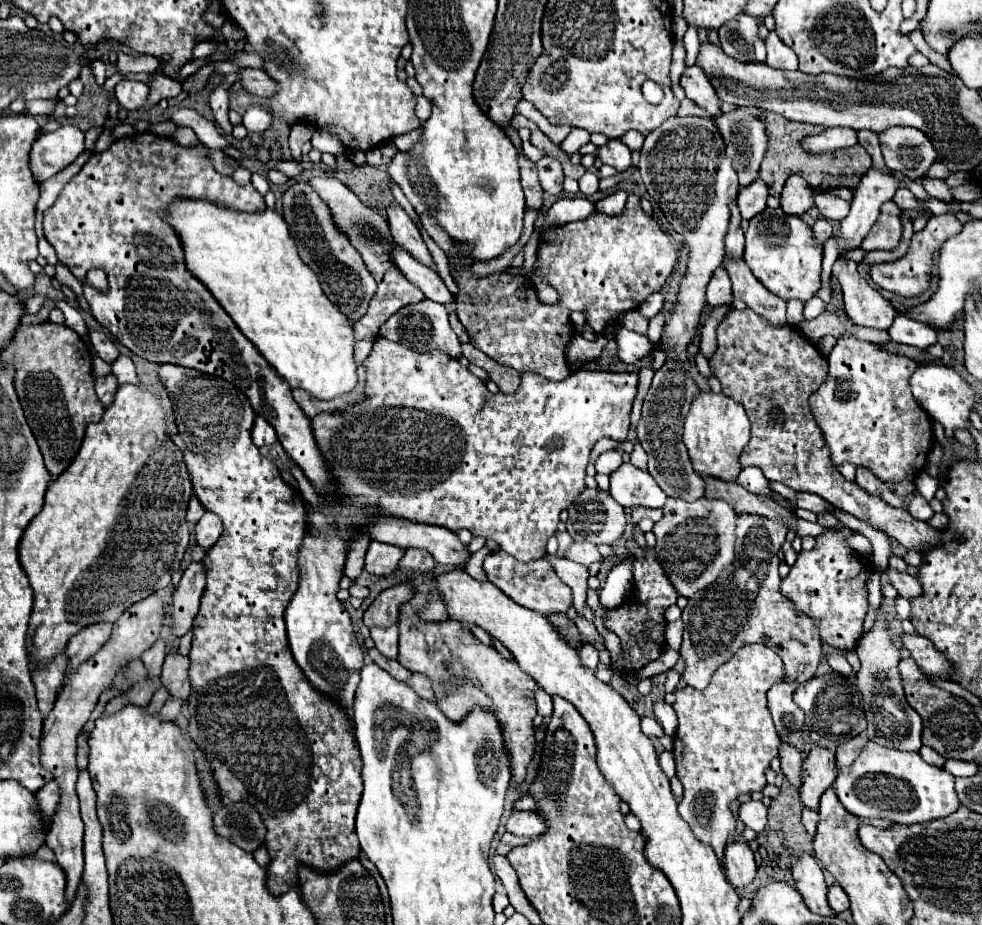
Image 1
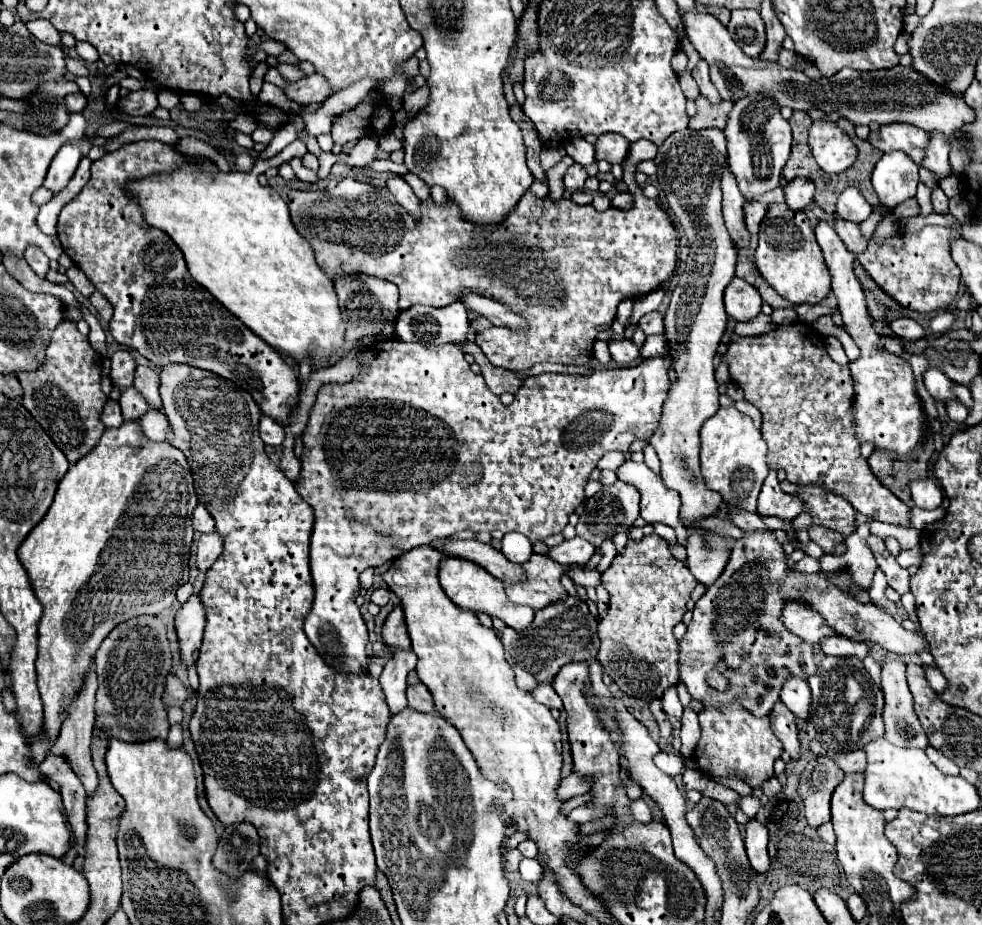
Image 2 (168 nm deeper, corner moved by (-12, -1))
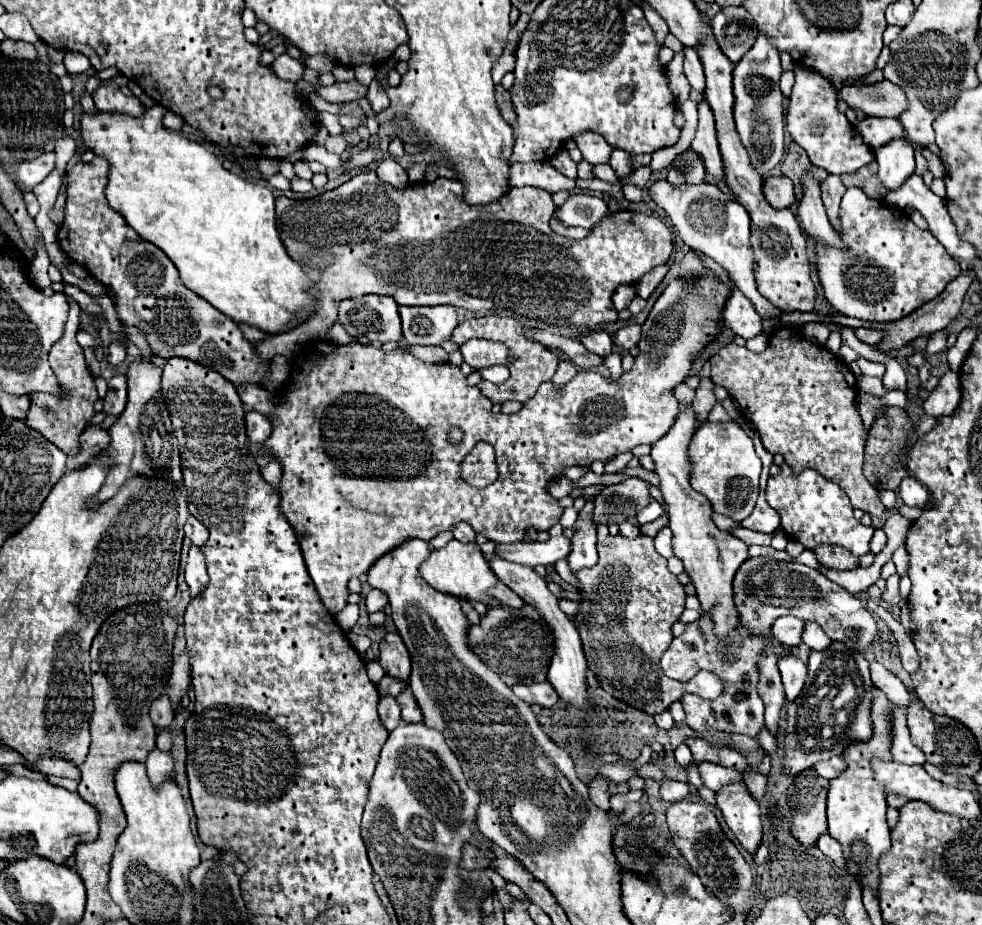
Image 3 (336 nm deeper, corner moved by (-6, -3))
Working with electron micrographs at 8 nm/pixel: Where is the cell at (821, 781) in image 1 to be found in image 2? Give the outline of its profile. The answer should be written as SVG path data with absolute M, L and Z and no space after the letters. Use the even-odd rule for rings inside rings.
M814 757L808 761L800 781L800 795L804 797L802 801L810 827L830 821L830 795L842 779L844 773L832 759Z

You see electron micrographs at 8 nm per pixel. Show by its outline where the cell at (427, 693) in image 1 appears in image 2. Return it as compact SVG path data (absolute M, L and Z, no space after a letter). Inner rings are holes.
M424 683L408 687L408 705L412 709L418 709L418 711L424 711L424 713L434 713L432 693L428 691L428 687Z

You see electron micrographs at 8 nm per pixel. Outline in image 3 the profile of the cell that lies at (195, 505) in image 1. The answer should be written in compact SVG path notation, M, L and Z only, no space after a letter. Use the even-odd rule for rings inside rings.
M188 517L188 521L186 521L186 525L184 525L184 531L186 531L186 537L194 543L194 545L198 545L198 547L202 547L204 543L206 543L206 539L208 539L208 531L206 531L206 527L196 519L196 517Z

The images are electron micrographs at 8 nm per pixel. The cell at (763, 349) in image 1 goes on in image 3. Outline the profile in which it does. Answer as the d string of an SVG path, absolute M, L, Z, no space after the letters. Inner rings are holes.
M770 337L762 353L726 345L712 359L710 379L736 399L742 415L754 423L768 453L780 453L794 471L816 469L840 485L852 505L872 517L886 513L878 491L862 475L866 429L856 407L856 377L850 367L826 347L812 345L806 337Z

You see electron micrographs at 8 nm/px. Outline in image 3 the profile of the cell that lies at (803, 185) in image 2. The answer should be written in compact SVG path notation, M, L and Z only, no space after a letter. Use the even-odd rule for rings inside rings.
M770 177L766 179L766 183L762 183L762 193L766 197L766 201L774 207L774 209L786 209L794 203L794 185L790 179L786 177Z

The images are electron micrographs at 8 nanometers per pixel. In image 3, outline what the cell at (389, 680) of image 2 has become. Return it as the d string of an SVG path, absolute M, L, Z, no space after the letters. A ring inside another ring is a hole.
M386 695L380 699L380 705L378 705L378 713L380 713L380 721L382 725L388 729L388 731L394 731L394 727L400 725L400 707L398 703L394 701L394 697Z

